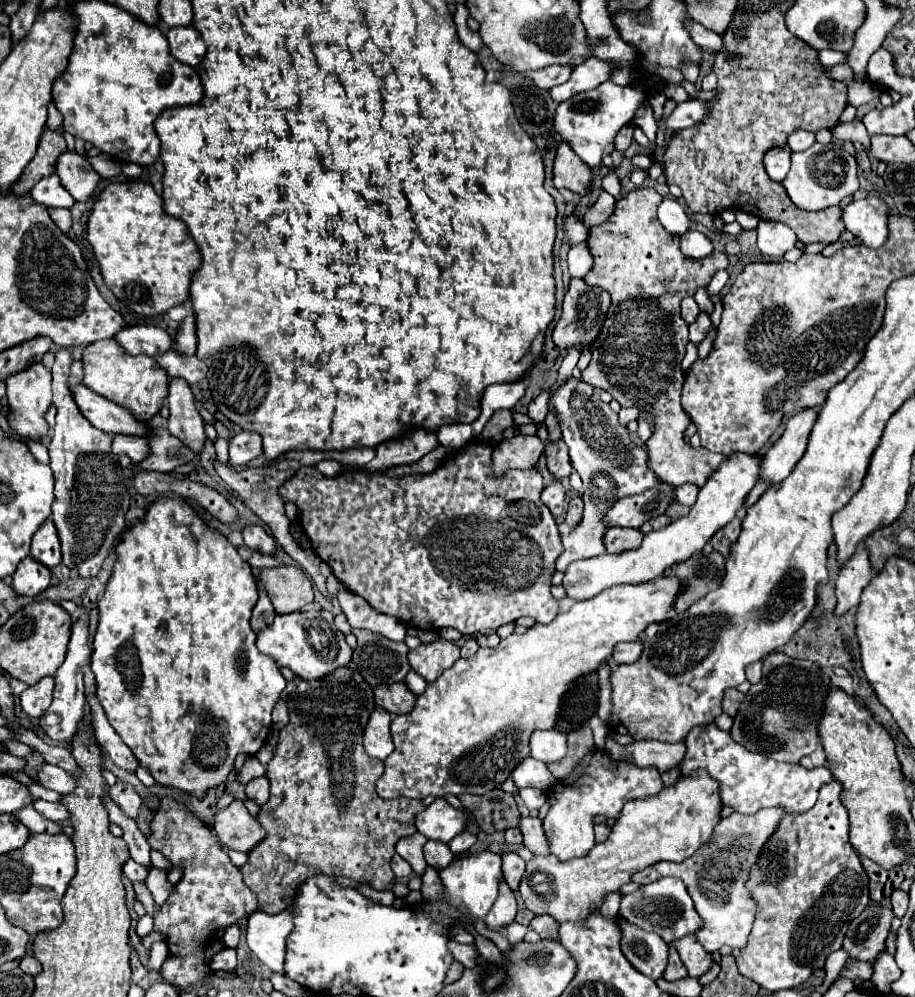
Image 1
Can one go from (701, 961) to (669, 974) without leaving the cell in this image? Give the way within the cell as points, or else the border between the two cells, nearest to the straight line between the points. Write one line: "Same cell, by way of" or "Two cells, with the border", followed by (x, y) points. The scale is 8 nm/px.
Two cells, with the border (671, 945), (678, 951), (680, 960), (682, 960), (682, 964), (684, 964), (686, 970), (688, 971), (688, 977)

